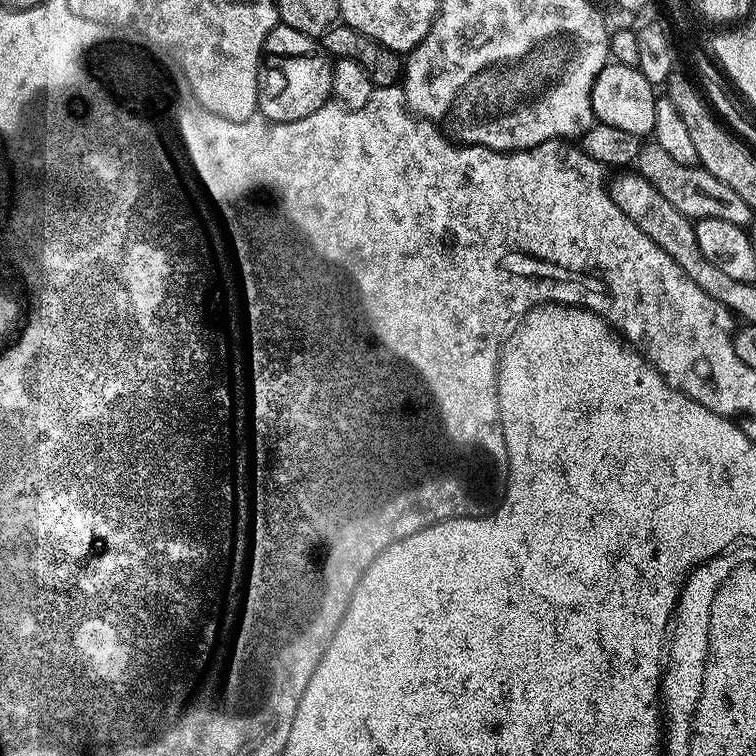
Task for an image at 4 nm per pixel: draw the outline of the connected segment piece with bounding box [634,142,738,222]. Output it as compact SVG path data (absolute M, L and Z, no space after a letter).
M654 142L645 143L641 147L635 158L634 168L643 180L648 180L650 186L658 190L658 194L662 194L662 198L666 198L666 202L670 202L670 206L674 206L689 220L695 222L709 216L722 218L722 222L737 222L738 201L734 190L730 190L726 182L714 178L714 174L710 174L705 168L682 166L682 162L674 162L674 158L670 158L670 154L666 154L666 150L662 150L662 146Z

